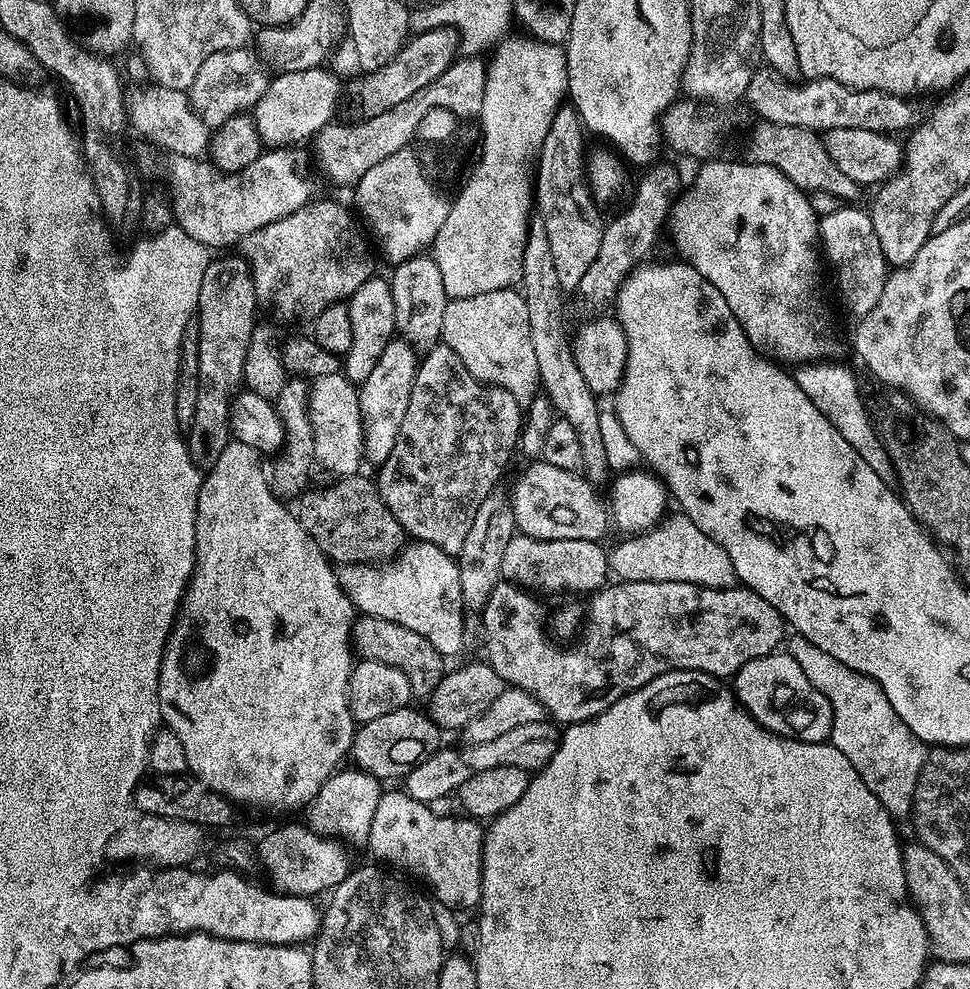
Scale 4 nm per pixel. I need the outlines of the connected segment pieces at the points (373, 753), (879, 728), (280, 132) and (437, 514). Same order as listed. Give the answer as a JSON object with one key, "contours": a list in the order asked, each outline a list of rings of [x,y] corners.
{"contours":[[[[415,707],[399,708],[394,714],[382,714],[370,722],[360,724],[352,737],[350,756],[356,760],[355,767],[364,769],[377,778],[384,776],[403,777],[408,769],[423,762],[424,757],[441,747],[441,729],[432,723],[431,716],[423,711],[415,712]]],[[[792,634],[787,637],[786,651],[802,666],[802,674],[810,678],[810,686],[814,686],[826,698],[832,707],[831,744],[850,761],[850,766],[858,770],[858,778],[866,782],[874,798],[882,802],[882,806],[893,818],[911,817],[912,799],[916,783],[924,769],[926,746],[898,718],[894,706],[890,706],[890,698],[878,686],[876,680],[863,676],[860,672],[850,670],[838,660],[826,654],[826,650],[818,650],[814,642],[805,636]]],[[[321,66],[310,70],[298,70],[297,72],[282,72],[273,75],[268,81],[266,90],[261,94],[259,100],[255,101],[254,119],[256,130],[260,135],[261,145],[268,148],[283,148],[295,145],[295,140],[306,136],[313,137],[327,124],[333,123],[332,114],[336,110],[336,95],[340,92],[340,80],[332,72],[327,72],[327,67]]],[[[441,342],[423,353],[417,363],[402,430],[394,442],[394,450],[390,450],[386,462],[379,465],[377,472],[380,473],[374,476],[374,483],[405,533],[410,532],[411,537],[438,546],[448,556],[459,557],[462,542],[466,542],[466,530],[470,530],[478,506],[493,495],[495,488],[492,487],[499,482],[504,462],[512,447],[517,447],[521,431],[521,401],[497,384],[487,385],[474,379],[462,358],[458,358],[448,344]]]]}

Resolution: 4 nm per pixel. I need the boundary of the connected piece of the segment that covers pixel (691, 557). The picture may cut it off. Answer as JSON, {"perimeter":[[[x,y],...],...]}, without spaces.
{"perimeter":[[[674,512],[674,515],[671,513],[653,528],[625,537],[614,550],[608,552],[608,568],[617,579],[628,581],[682,581],[707,588],[733,587],[737,581],[734,564],[726,550],[681,512]]]}

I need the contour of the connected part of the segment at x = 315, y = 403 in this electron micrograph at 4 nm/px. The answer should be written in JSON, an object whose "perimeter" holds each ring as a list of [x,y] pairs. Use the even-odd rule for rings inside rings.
{"perimeter":[[[340,372],[317,376],[311,384],[307,389],[306,399],[314,430],[315,463],[340,476],[359,473],[360,464],[364,460],[364,422],[360,418],[360,394],[357,385]]]}

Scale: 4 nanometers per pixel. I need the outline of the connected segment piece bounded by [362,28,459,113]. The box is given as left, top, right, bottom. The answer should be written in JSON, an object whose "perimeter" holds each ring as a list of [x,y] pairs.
{"perimeter":[[[431,28],[430,31],[415,33],[391,59],[365,75],[367,77],[362,82],[365,111],[378,113],[393,108],[431,84],[457,57],[458,47],[459,37],[452,28]]]}

